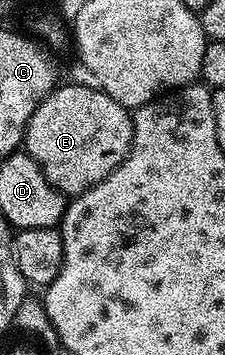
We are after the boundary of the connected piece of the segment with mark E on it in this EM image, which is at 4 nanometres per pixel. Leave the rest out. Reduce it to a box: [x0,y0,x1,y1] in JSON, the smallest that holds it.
[24,85,133,196]

